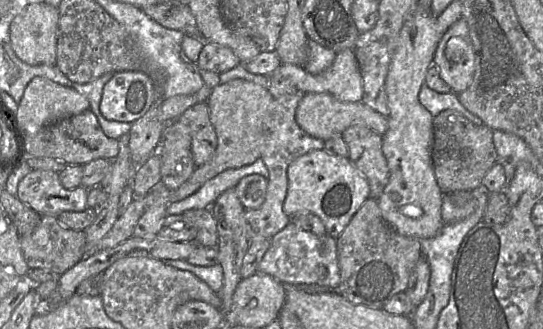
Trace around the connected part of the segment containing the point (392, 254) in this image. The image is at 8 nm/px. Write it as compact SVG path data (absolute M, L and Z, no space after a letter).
M367 199L337 238L340 282L336 290L353 304L382 309L394 295L405 292L410 274L422 256L418 239L399 234L383 218L377 200Z

